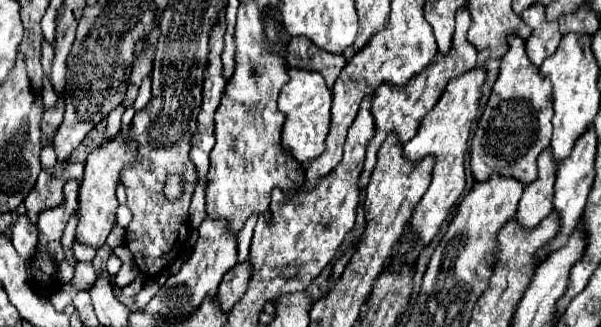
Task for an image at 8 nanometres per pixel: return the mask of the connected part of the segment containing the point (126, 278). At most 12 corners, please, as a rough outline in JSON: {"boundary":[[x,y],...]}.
{"boundary":[[123,264],[114,277],[117,287],[130,284],[139,274],[132,264]]}

